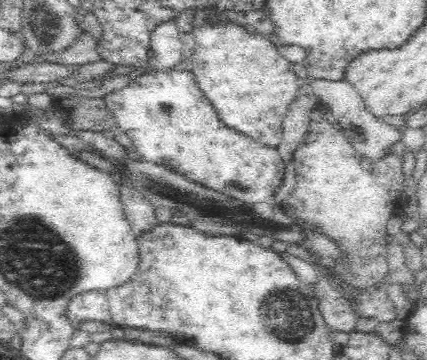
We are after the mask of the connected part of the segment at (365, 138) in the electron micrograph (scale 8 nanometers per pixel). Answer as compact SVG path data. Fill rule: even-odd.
M310 77L307 80L307 84L312 87L312 93L318 97L321 103L326 105L326 109L338 121L338 125L340 125L339 132L347 138L351 148L355 149L355 153L361 155L363 159L369 159L371 163L382 161L388 153L391 153L392 145L402 141L404 134L399 128L388 125L378 117L374 117L365 111L365 105L361 101L361 97L357 95L356 90L352 88L352 85L346 84L342 80L312 80Z

